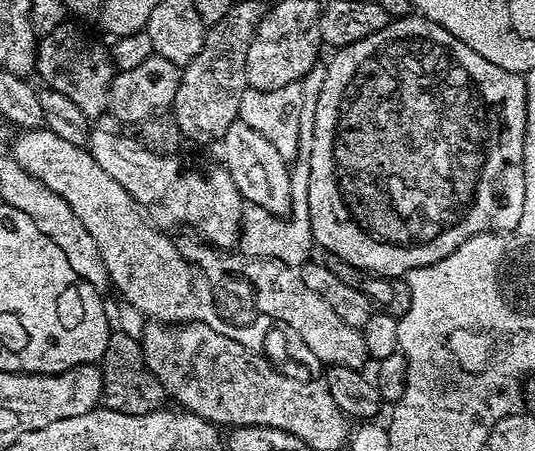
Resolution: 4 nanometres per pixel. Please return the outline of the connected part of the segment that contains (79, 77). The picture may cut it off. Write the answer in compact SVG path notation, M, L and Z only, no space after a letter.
M62 24L51 34L42 35L37 46L35 67L37 74L43 77L42 85L46 89L61 92L61 96L69 96L69 100L73 100L73 104L77 104L77 108L81 108L81 112L85 112L88 119L95 120L98 114L103 114L106 110L108 113L109 103L111 102L111 88L115 81L117 67L112 62L112 55L109 53L107 46L103 47L101 43L94 42L89 35L74 30L69 24Z

